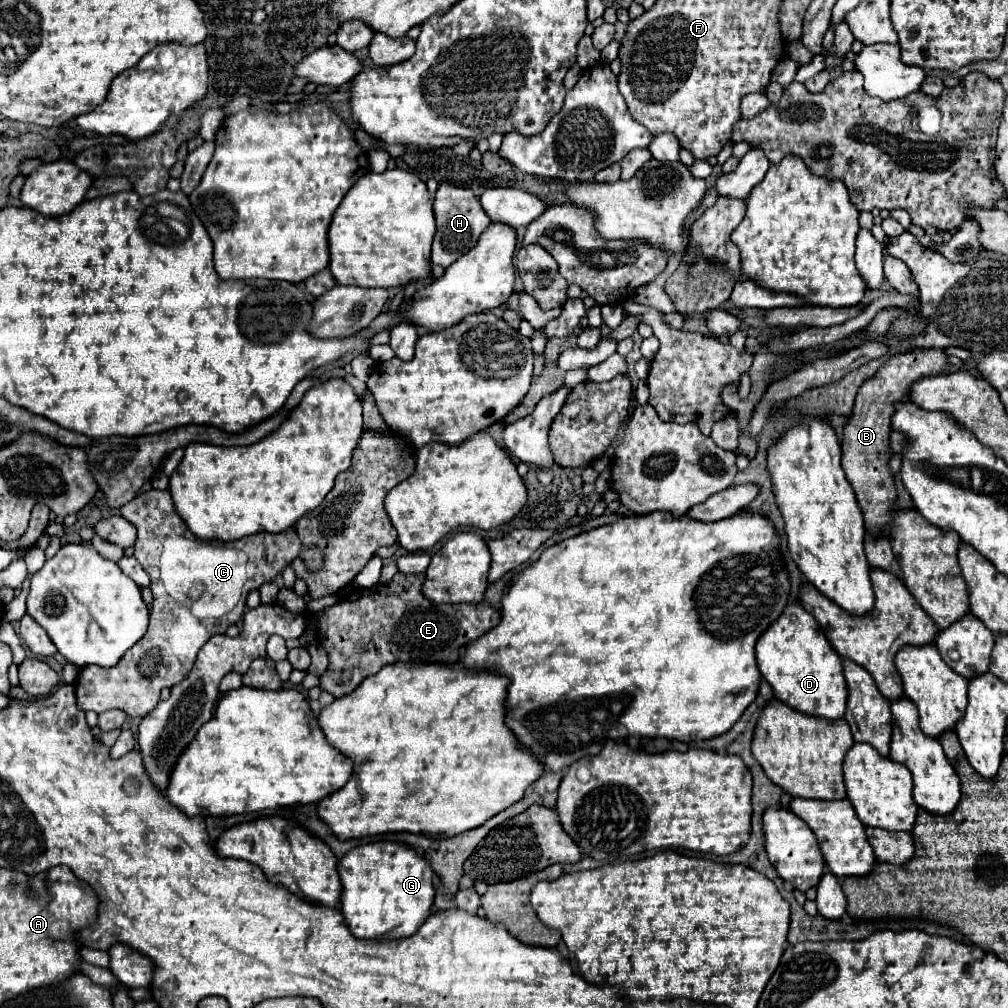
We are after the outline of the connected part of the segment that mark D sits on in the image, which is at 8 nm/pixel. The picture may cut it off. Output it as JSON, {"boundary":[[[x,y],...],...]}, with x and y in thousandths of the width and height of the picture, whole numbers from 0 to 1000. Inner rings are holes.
{"boundary":[[[783,598],[773,614],[761,624],[749,640],[749,652],[757,674],[765,680],[769,691],[791,705],[809,711],[836,711],[840,697],[840,680],[834,652],[820,636],[816,624],[805,608],[793,598]]]}

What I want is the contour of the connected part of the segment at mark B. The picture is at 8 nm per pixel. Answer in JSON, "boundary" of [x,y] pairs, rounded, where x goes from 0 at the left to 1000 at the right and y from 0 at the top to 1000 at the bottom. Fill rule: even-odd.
{"boundary":[[[904,346],[898,350],[888,350],[874,366],[860,376],[848,396],[846,410],[842,414],[842,420],[836,426],[836,438],[834,438],[834,461],[836,467],[848,485],[852,503],[856,505],[858,521],[860,525],[880,525],[884,519],[884,505],[888,495],[888,481],[886,471],[880,463],[882,457],[882,418],[888,410],[890,400],[896,400],[902,392],[902,386],[908,378],[922,372],[932,372],[939,366],[939,350],[934,346]]]}

